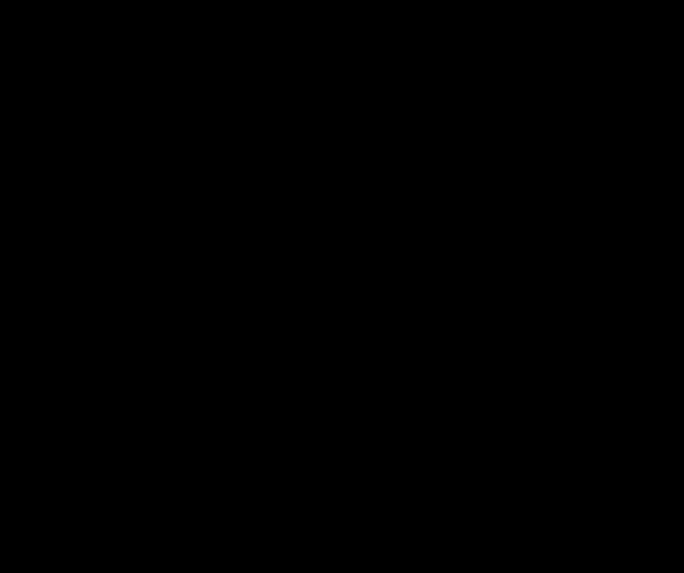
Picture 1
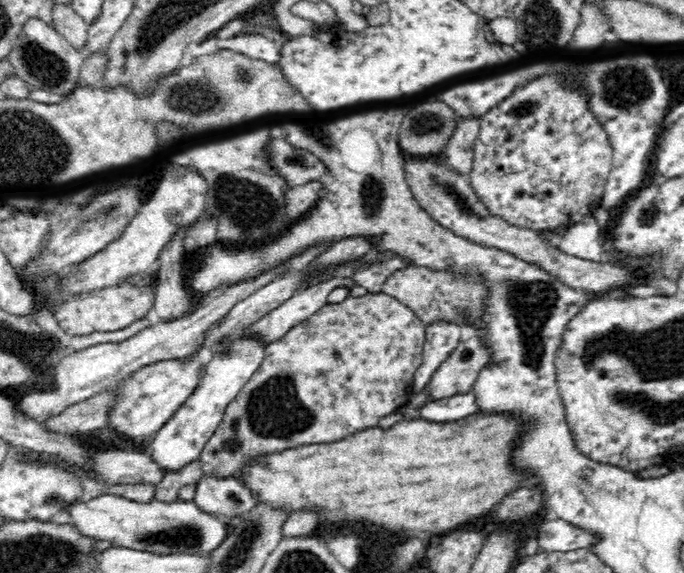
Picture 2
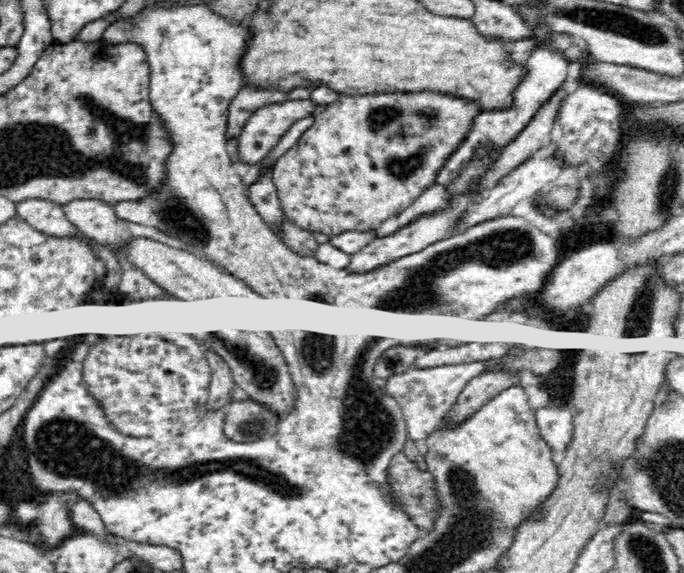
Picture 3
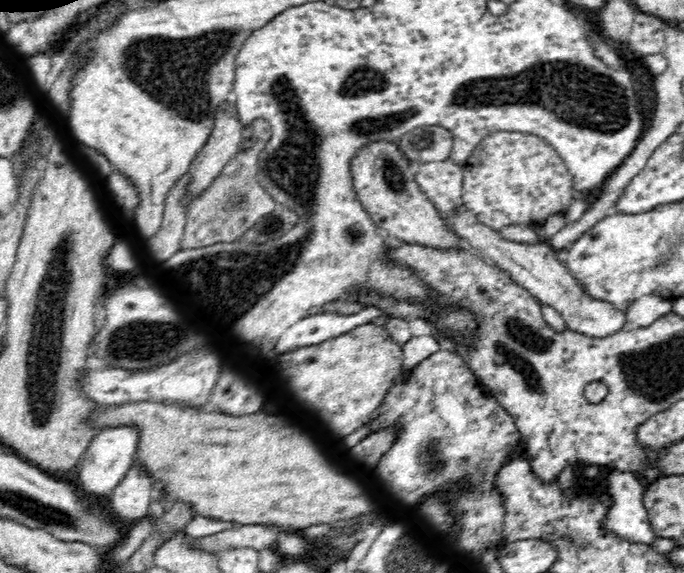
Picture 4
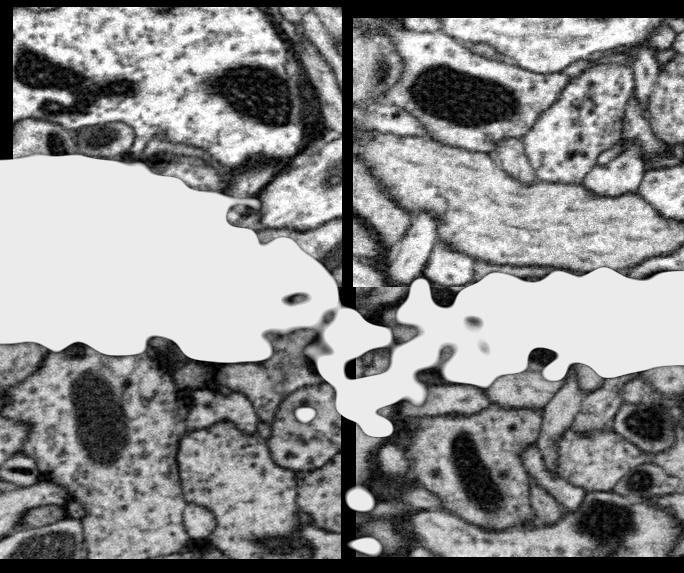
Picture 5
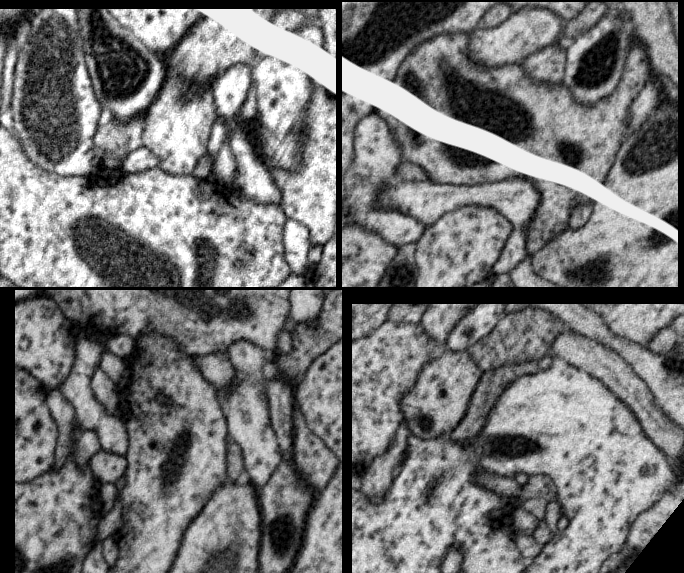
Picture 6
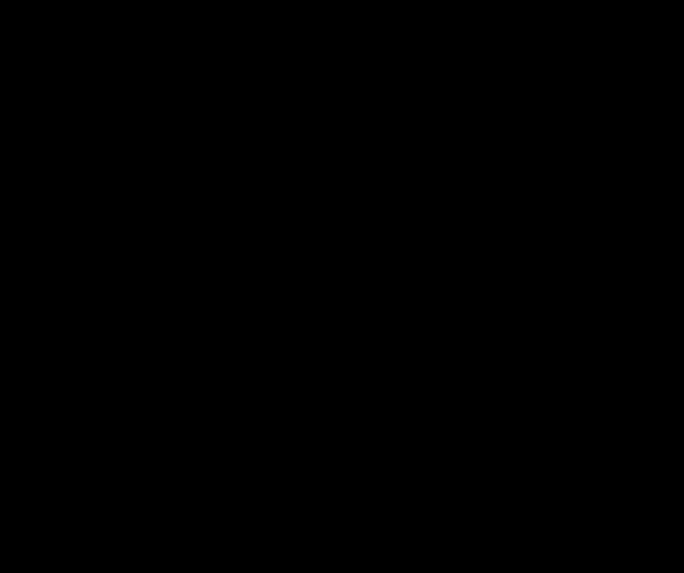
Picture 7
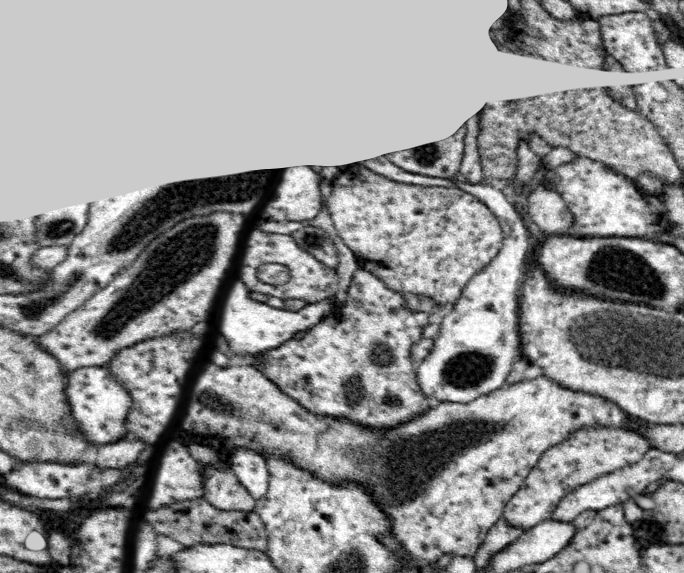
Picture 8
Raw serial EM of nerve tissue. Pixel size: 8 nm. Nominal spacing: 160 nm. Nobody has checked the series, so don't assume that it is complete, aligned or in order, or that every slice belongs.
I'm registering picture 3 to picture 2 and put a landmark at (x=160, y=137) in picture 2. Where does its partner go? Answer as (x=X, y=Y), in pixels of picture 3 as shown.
(x=524, y=472)

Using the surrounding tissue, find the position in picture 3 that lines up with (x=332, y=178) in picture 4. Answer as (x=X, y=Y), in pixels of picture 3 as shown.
(x=339, y=403)

